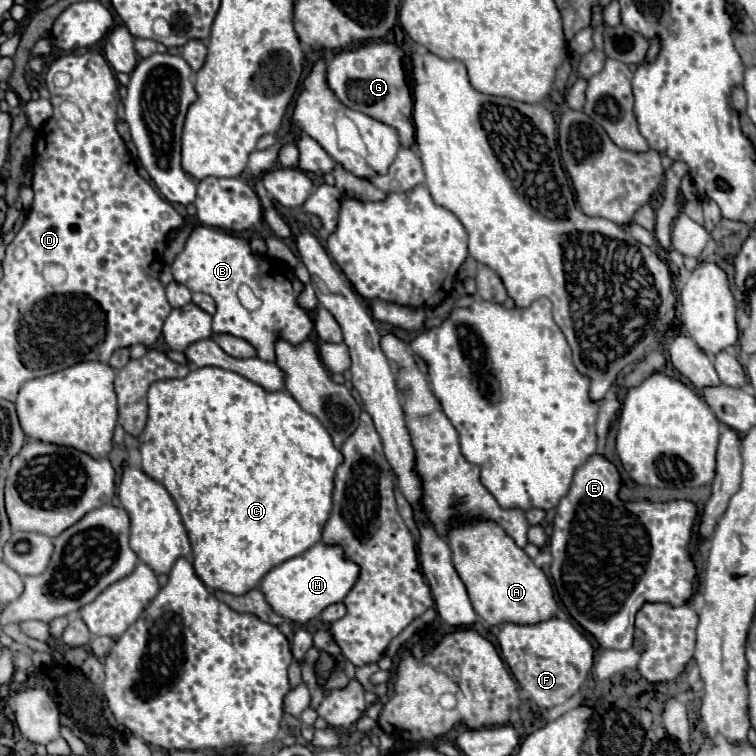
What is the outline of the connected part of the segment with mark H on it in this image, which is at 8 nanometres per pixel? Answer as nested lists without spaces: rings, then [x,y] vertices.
[[[318,542],[304,554],[272,568],[260,580],[260,590],[264,590],[264,598],[268,598],[268,604],[272,606],[272,610],[276,610],[276,614],[290,622],[304,624],[316,618],[326,606],[342,602],[358,580],[358,574],[360,568],[354,562],[346,560],[340,546],[328,546],[324,542]]]

